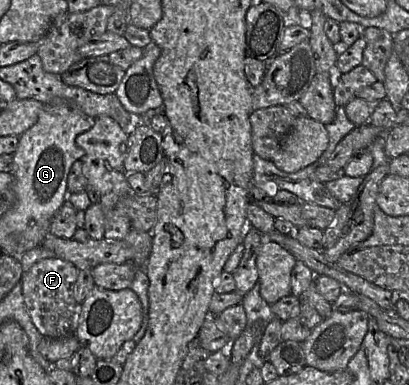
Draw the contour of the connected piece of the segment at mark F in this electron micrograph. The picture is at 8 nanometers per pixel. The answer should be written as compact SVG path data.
M45 258L23 272L20 283L28 313L38 331L49 338L74 335L79 324L81 303L75 298L75 283L79 269L60 258Z

